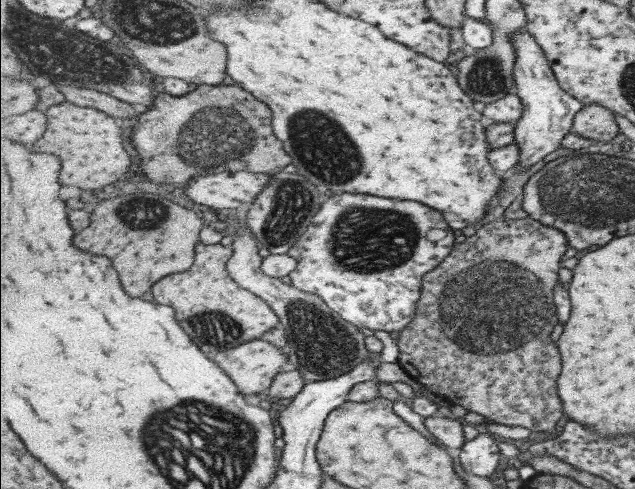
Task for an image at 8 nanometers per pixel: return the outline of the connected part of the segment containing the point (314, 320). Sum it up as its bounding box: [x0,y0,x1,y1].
[230,224,369,383]

